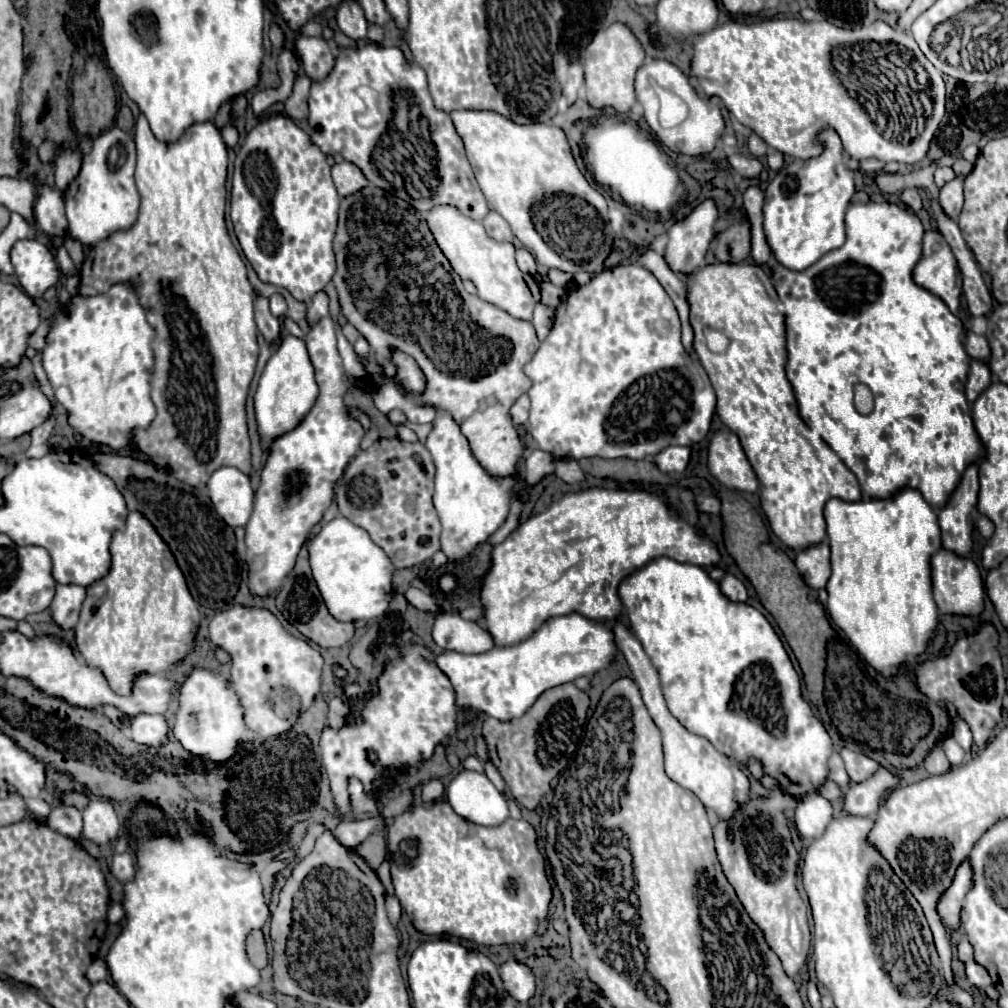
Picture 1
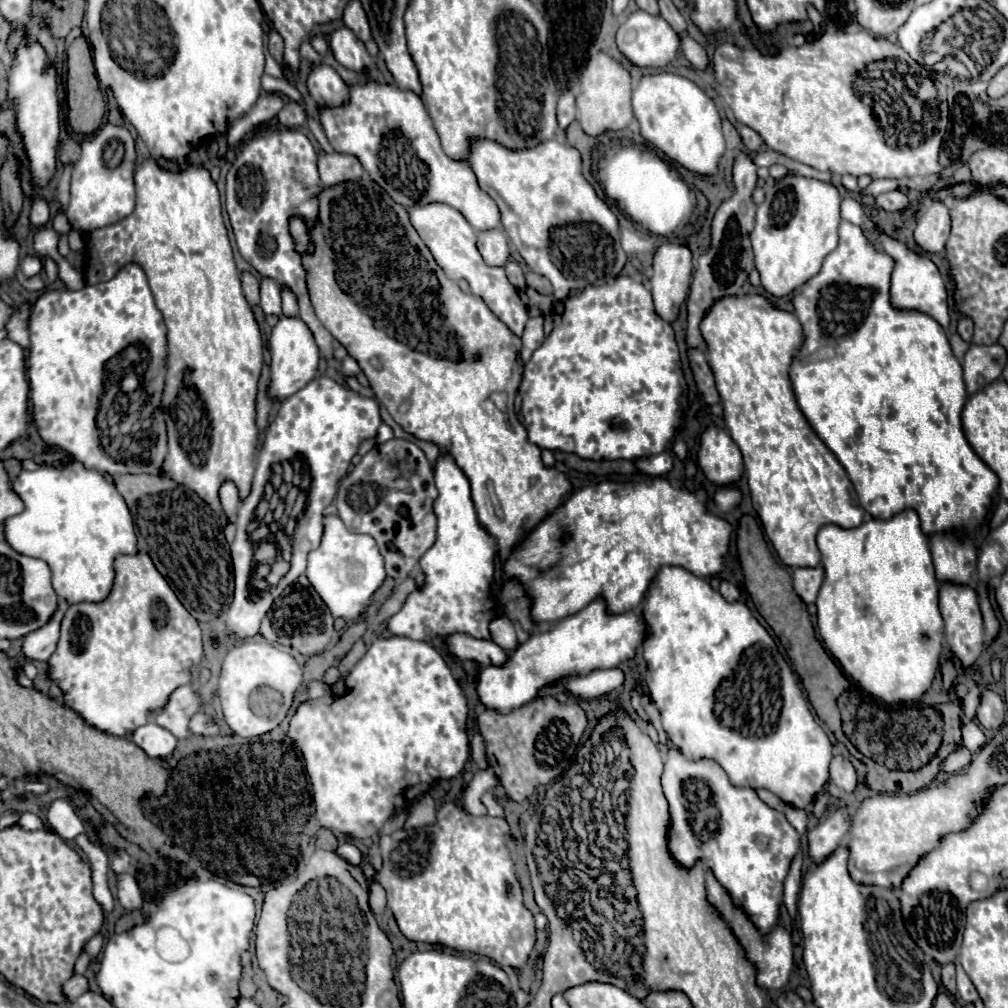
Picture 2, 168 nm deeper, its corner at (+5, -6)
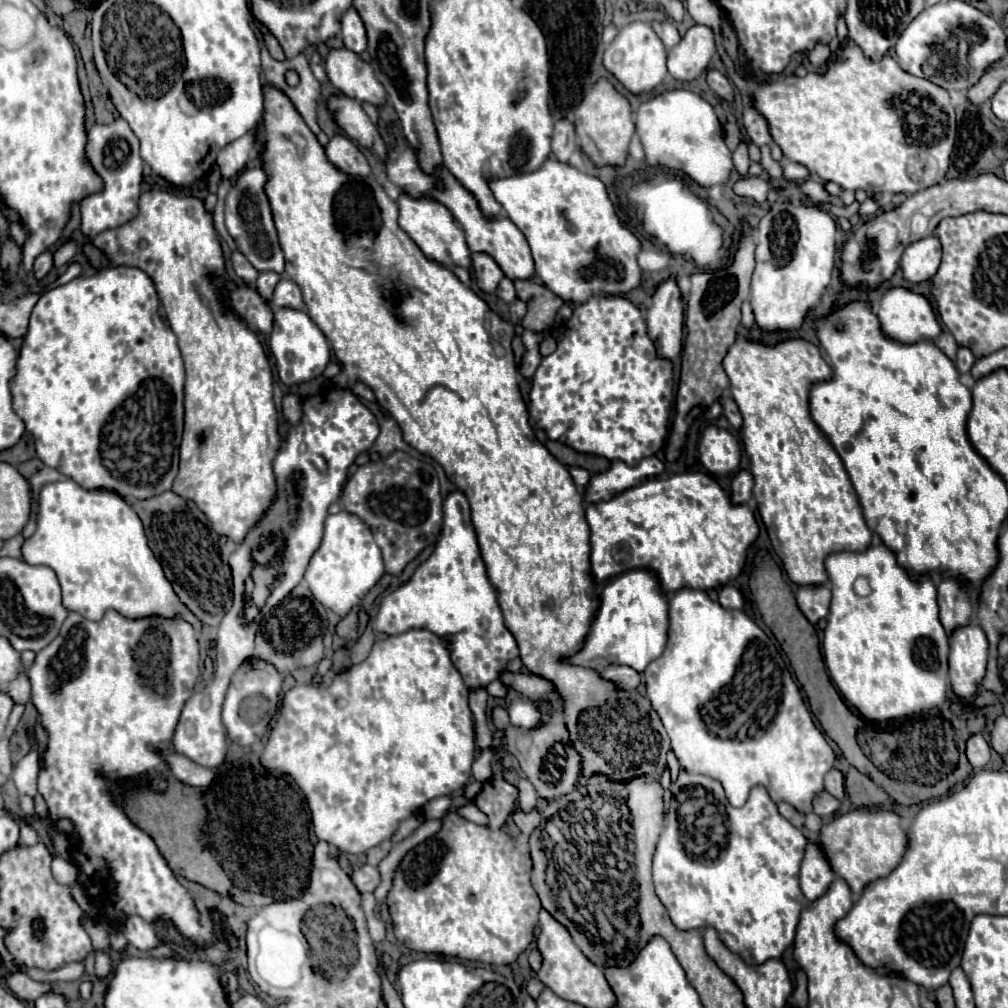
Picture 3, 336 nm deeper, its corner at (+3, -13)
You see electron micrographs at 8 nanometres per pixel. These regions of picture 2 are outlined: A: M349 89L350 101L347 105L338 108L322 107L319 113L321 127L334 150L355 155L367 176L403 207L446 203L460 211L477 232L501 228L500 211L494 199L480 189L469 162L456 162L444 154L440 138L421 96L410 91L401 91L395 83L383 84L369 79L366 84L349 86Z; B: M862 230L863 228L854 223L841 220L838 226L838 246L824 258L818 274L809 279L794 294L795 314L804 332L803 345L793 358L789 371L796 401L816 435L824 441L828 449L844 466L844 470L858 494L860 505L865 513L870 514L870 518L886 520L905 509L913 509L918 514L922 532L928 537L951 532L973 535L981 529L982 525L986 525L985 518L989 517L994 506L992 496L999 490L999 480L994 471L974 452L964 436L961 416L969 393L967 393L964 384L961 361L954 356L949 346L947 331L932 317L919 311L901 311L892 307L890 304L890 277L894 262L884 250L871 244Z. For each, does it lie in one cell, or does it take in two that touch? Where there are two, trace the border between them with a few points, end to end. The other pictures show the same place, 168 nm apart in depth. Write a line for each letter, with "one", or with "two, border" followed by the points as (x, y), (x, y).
A: one
B: one

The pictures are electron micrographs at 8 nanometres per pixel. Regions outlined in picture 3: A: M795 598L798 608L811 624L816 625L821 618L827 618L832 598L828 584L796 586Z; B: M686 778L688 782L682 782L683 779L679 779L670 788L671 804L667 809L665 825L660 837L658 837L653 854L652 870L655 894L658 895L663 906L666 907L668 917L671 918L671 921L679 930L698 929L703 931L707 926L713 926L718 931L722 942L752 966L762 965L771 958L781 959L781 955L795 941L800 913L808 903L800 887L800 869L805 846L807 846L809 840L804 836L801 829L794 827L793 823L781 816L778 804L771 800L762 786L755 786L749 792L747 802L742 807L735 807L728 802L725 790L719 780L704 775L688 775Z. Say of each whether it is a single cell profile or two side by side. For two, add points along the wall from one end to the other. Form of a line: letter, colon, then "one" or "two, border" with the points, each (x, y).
A: one
B: one

